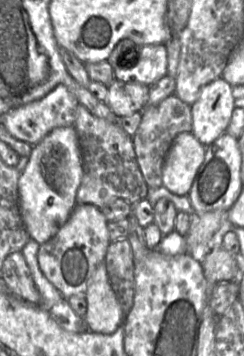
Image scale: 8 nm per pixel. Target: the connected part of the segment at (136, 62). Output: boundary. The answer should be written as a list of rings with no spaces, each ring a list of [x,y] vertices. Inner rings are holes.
[[[165,44],[143,45],[138,46],[137,48],[138,50],[135,50],[136,53],[127,55],[128,60],[123,68],[121,66],[113,68],[115,79],[125,83],[140,83],[147,86],[152,86],[167,74],[167,48]]]

